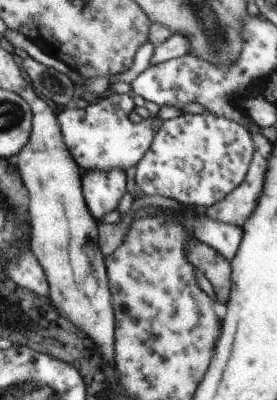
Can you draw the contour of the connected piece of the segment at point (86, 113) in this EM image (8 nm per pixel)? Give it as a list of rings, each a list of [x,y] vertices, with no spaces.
[[[112,94],[98,103],[88,103],[86,108],[66,108],[57,115],[63,140],[82,172],[114,168],[126,171],[136,165],[150,149],[164,120],[157,115],[154,118],[144,118],[139,123],[132,123],[128,118],[130,111],[136,107],[132,99],[129,94]]]

